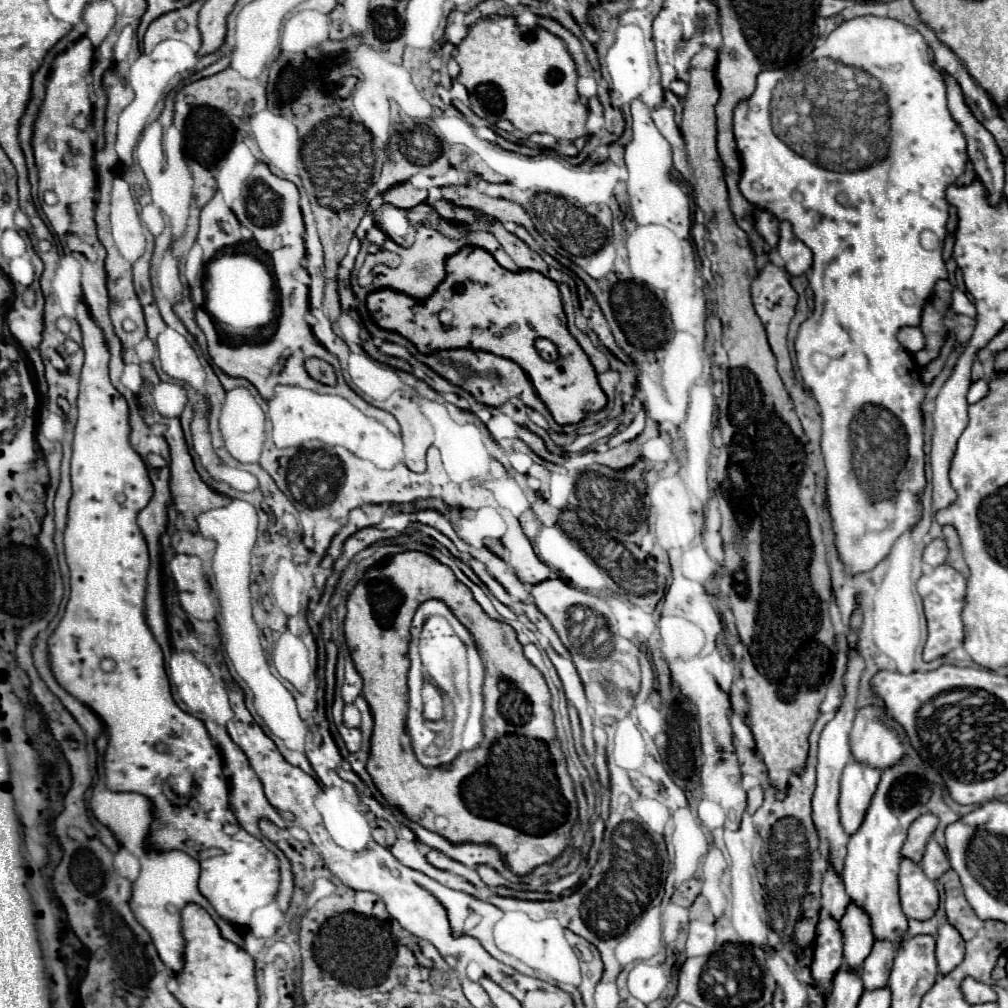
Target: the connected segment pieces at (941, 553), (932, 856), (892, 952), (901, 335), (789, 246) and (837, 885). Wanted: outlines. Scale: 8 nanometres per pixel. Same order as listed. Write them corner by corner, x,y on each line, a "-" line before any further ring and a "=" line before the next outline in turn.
934,539
930,545
926,545
924,549
924,563
930,567
938,567
946,561
948,557
948,547
944,543
944,539
=
934,839
928,841
926,853
924,853
922,861
920,861
920,867
922,867
924,875
926,875
928,879
932,879
932,881
936,881
936,879
950,867
950,863
948,863
948,859
946,859
942,847
940,847
=
876,941
872,953
866,957
860,977
866,991
874,991
888,985
888,975
892,969
892,961
896,957
896,947
888,941
=
902,327
896,337
898,337
900,345
910,353
916,353
924,347
924,335
918,327
=
780,223
780,239
778,239
778,253
786,263
790,275
802,275
812,265
812,251
800,243
800,239
792,233
790,223
=
828,869
822,883
822,915
832,915
832,919
840,921
848,903
850,899
844,891
842,879
832,869

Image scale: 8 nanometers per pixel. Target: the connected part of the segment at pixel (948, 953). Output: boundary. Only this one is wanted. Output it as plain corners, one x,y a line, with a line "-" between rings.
946,921
938,927
936,937
936,961
942,975
950,973
964,959
964,939
962,935

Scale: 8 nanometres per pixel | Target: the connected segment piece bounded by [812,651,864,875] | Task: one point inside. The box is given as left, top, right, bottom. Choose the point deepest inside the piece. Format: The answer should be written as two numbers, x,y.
834,753

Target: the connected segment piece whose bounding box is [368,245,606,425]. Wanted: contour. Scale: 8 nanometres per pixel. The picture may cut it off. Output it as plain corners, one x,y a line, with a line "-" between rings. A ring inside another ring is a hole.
466,245
456,255
452,255
446,263
446,277
442,279
440,287
436,287
436,291
428,299
402,299
400,291
388,291
388,287
384,287
384,289
372,291
368,295
368,311
378,327
404,335
418,347
420,353
430,353
436,349
466,347
466,349
490,351
494,355
516,361
530,375
530,381
532,381
538,397
546,403
552,417
560,425
578,423
588,413
600,411
606,405
606,395
598,383
598,375
596,375
588,355
578,345
578,341
568,333
558,283
548,279
546,275
540,275
538,271
516,271
516,273
508,271
508,269
500,267
498,261
482,247
-
442,309
446,309
454,315
454,319
448,325
444,325
438,319
438,313
-
538,337
546,337
558,347
560,359
556,363
546,363
538,355
538,351
534,347
534,341

